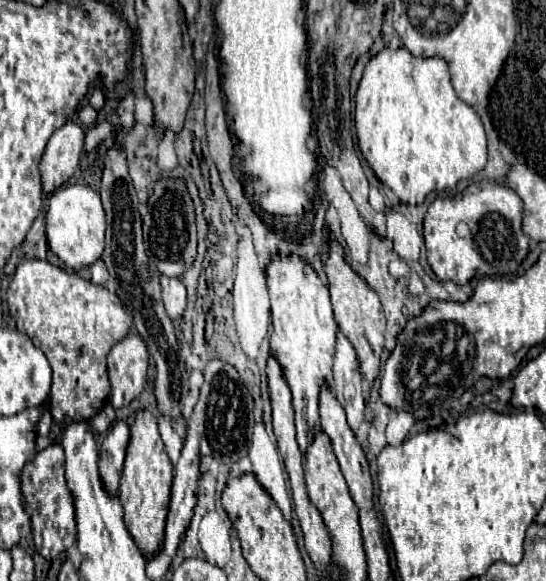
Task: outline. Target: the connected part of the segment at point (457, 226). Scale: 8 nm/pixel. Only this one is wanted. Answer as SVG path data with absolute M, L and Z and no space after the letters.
M498 182L472 184L470 188L464 190L462 196L434 200L424 218L424 240L430 268L442 282L452 280L456 284L468 284L477 273L480 276L496 276L496 278L514 274L526 260L530 250L530 238L522 230L522 214L524 202L520 202L518 194L512 188Z

